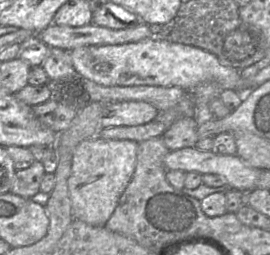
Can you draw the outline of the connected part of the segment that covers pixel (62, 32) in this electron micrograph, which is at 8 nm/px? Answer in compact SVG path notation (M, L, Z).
M54 23L38 37L49 48L72 51L83 46L119 45L138 42L153 36L153 28L145 23L126 29L110 29L93 23L81 27L59 26Z

